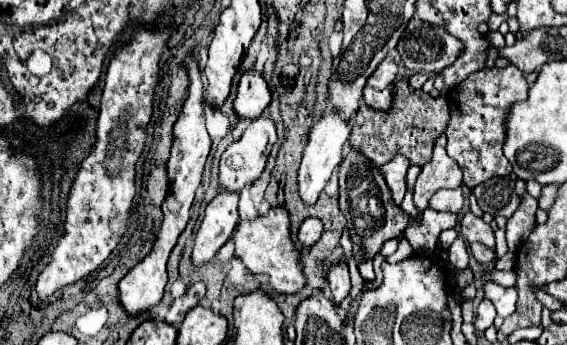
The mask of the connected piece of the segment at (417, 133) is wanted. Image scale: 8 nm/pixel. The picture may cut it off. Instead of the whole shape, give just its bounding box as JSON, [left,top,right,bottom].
[351,78,449,166]

